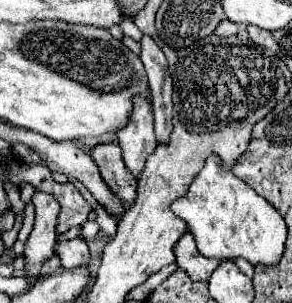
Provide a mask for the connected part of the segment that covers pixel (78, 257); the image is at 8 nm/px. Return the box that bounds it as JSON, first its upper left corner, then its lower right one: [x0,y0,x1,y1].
[56,239,90,269]

